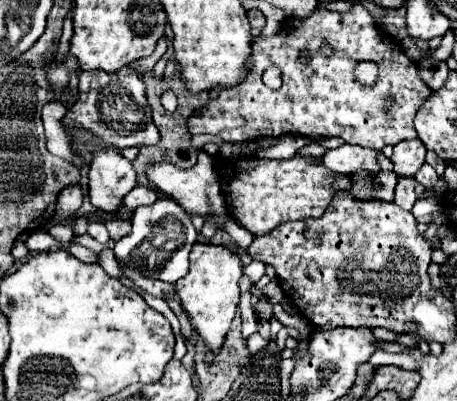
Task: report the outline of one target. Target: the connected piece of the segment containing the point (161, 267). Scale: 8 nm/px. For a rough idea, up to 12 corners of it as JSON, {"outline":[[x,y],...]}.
{"outline":[[170,197],[136,209],[114,255],[148,279],[188,273],[198,233]]}

